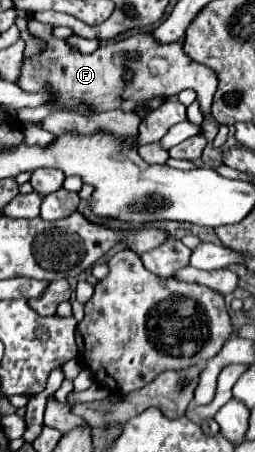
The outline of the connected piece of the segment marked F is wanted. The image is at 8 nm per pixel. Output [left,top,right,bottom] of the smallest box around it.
[17,16,217,114]

